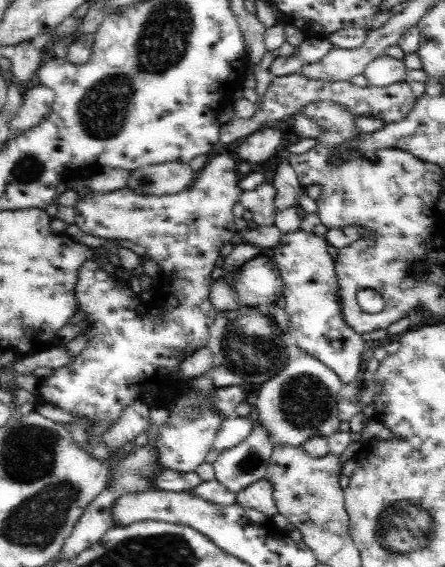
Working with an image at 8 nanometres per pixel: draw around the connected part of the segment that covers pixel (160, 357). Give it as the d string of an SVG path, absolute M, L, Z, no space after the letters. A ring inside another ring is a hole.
M216 153L203 169L196 173L193 184L185 190L173 194L151 197L138 195L131 189L123 187L109 193L90 193L78 199L74 205L76 219L74 224L95 237L127 239L145 250L145 258L153 260L159 266L159 281L145 300L139 299L131 290L129 281L121 280L113 273L101 269L95 261L85 261L78 271L75 281L75 300L77 313L84 313L85 329L79 334L87 335L86 346L71 363L57 367L52 374L38 379L39 405L47 403L59 408L71 416L79 418L83 425L87 440L92 448L102 441L103 434L113 425L125 408L137 402L148 404L149 407L163 407L168 411L168 418L157 429L156 447L158 448L160 465L181 473L194 472L200 463L205 462L206 455L212 448L214 437L220 428L223 417L212 407L209 397L217 393L217 389L196 389L192 385L194 377L179 376L180 365L189 359L195 351L207 345L210 327L215 321L217 310L209 302L211 272L220 256L221 247L227 241L236 241L233 216L233 205L241 198L242 190L237 187L237 163L227 153ZM143 306L143 311L139 307Z

